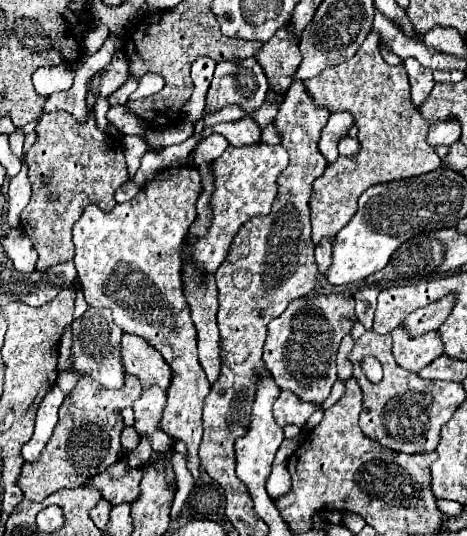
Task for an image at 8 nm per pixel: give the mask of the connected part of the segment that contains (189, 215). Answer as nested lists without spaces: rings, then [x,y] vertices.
[[[184,165],[184,167],[164,169],[154,181],[144,185],[132,201],[116,205],[110,213],[104,213],[98,205],[88,205],[82,217],[74,225],[74,245],[76,245],[74,265],[78,271],[80,285],[84,289],[86,303],[94,307],[112,309],[114,321],[124,333],[134,333],[134,335],[148,339],[162,353],[162,357],[170,363],[174,377],[168,389],[168,405],[164,407],[164,417],[160,421],[160,427],[170,437],[186,443],[188,469],[194,477],[194,483],[198,483],[200,481],[198,447],[202,441],[202,401],[208,395],[210,383],[198,361],[196,329],[190,319],[188,303],[182,295],[182,279],[180,279],[180,273],[182,273],[180,251],[182,251],[188,227],[196,217],[194,205],[200,193],[200,175],[198,175],[198,169],[194,168],[196,167]]]

